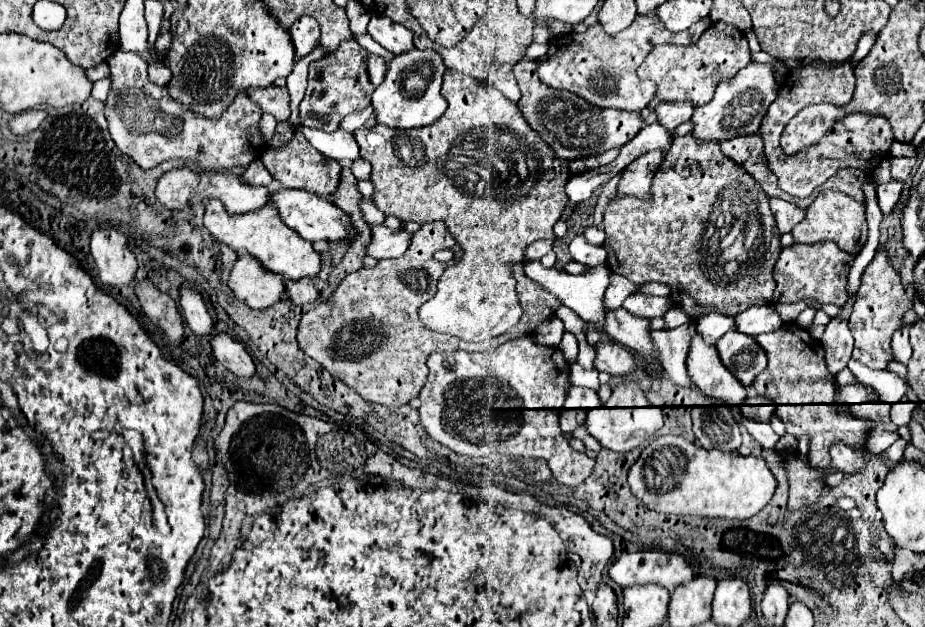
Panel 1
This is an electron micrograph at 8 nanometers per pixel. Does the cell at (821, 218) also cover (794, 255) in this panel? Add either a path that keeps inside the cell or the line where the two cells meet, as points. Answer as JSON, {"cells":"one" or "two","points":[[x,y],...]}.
{"cells":"two","points":[[794,243],[816,244],[822,241],[833,241],[839,248],[843,249],[843,252],[848,252],[848,255],[855,256]]}

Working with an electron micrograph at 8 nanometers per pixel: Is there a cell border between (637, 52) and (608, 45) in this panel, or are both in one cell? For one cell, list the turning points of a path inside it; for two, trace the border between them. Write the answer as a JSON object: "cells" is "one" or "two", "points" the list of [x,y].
{"cells":"one","points":[[622,46]]}

